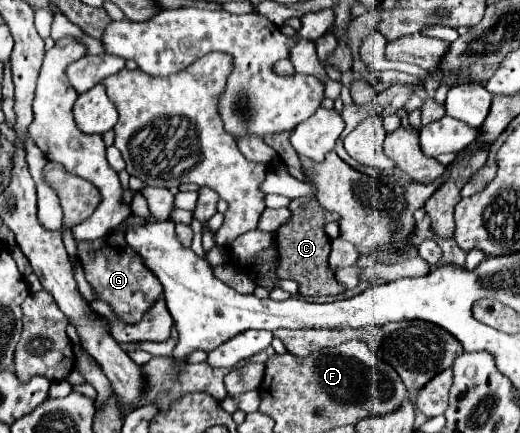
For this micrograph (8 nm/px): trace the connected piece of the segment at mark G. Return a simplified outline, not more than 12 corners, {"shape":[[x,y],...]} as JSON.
{"shape":[[124,231],[78,241],[86,281],[126,323],[162,297]]}

